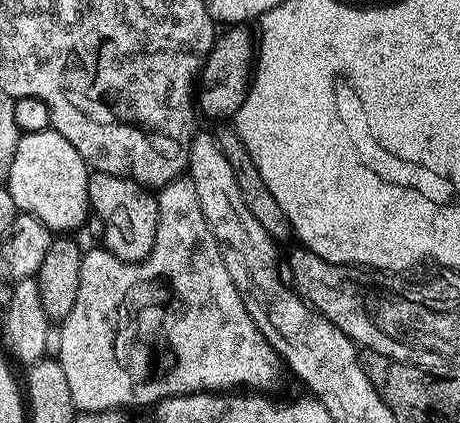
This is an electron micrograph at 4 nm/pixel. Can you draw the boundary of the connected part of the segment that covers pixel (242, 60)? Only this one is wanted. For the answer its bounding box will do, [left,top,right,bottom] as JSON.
[198,25,254,121]

